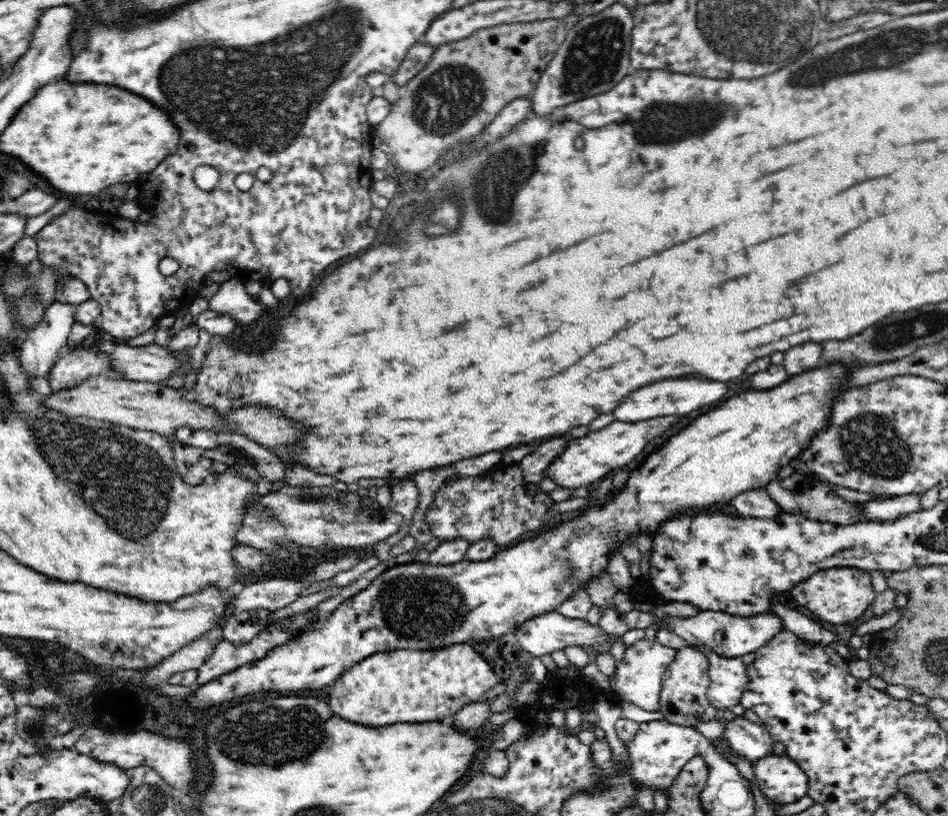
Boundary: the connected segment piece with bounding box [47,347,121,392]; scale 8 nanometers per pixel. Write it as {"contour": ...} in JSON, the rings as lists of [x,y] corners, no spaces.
{"contour":[[[97,347],[64,351],[54,363],[47,380],[53,391],[77,387],[81,382],[100,375],[121,378],[119,372],[113,370],[111,356]]]}

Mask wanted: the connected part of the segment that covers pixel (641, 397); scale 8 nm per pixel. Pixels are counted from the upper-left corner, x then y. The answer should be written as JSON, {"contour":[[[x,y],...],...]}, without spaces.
{"contour":[[[672,378],[672,380],[664,380],[664,382],[656,382],[652,386],[640,388],[636,392],[632,392],[613,414],[616,419],[626,422],[634,423],[651,418],[665,417],[665,416],[682,416],[682,414],[690,414],[702,406],[708,406],[716,400],[720,400],[724,394],[728,392],[726,384],[714,382],[714,380],[704,380],[704,378]]]}

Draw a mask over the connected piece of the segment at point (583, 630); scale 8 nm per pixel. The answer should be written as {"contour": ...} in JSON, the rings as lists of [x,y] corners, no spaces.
{"contour":[[[557,610],[535,616],[523,622],[514,630],[514,633],[520,646],[534,657],[544,656],[544,654],[550,654],[555,650],[564,651],[567,646],[582,647],[586,652],[592,651],[592,656],[594,656],[610,653],[611,645],[614,642],[622,642],[622,636],[604,632],[599,624],[590,624],[586,622],[585,618],[568,618]]]}

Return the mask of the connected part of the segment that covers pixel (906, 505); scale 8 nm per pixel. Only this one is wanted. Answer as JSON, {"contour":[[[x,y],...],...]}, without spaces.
{"contour":[[[904,495],[897,497],[881,497],[863,504],[864,513],[870,521],[895,520],[904,514],[917,512],[920,507],[921,495]]]}

